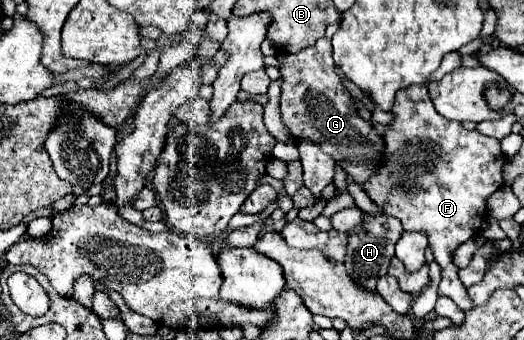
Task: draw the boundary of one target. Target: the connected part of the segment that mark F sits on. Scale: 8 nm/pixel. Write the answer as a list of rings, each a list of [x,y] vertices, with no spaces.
[[[410,85],[396,93],[392,107],[394,121],[384,137],[384,157],[372,173],[372,181],[362,187],[384,215],[398,217],[404,231],[424,231],[430,239],[434,259],[442,267],[438,295],[452,299],[464,313],[472,309],[472,299],[458,279],[458,267],[452,265],[452,253],[464,241],[478,233],[486,199],[502,187],[502,167],[506,157],[500,141],[468,131],[458,121],[448,121],[434,109],[426,85]]]

